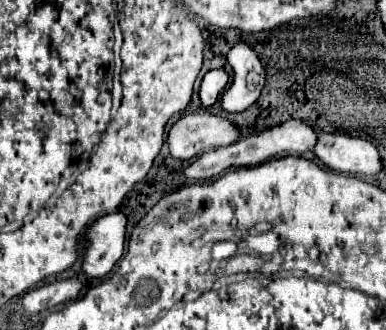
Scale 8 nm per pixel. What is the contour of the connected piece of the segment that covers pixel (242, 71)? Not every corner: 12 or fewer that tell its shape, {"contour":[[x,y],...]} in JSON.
{"contour":[[239,41],[227,53],[233,81],[223,109],[253,105],[265,85],[265,67],[253,45]]}

